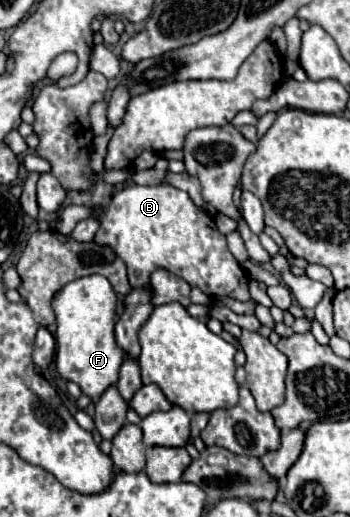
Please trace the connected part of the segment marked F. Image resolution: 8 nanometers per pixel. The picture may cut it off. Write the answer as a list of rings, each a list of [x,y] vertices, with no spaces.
[[[91,274],[77,278],[63,286],[53,298],[53,310],[57,316],[57,372],[75,384],[93,402],[117,382],[119,366],[123,364],[123,352],[115,344],[115,308],[117,294],[105,276]]]

